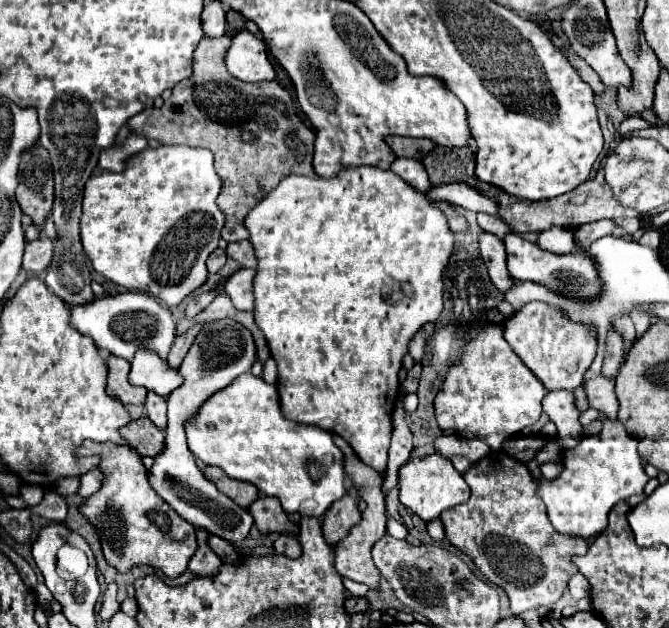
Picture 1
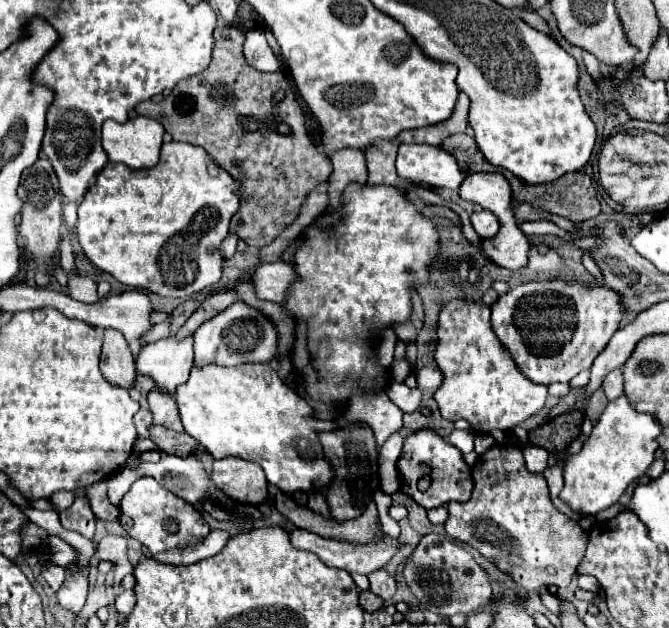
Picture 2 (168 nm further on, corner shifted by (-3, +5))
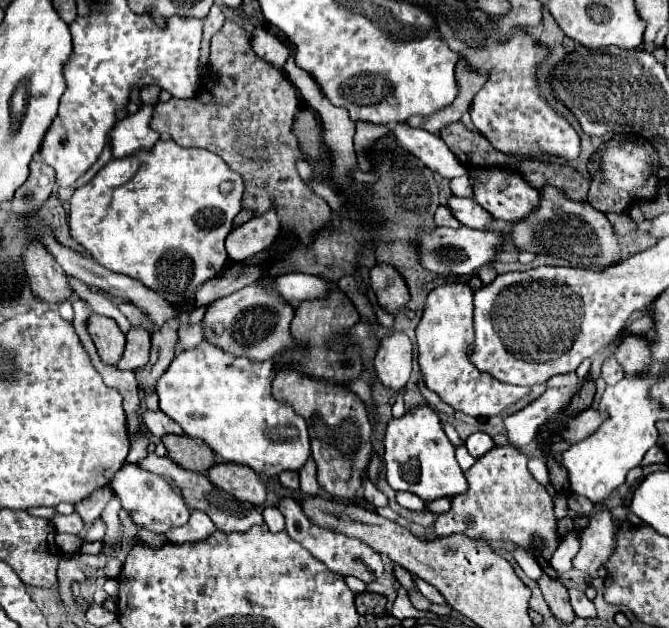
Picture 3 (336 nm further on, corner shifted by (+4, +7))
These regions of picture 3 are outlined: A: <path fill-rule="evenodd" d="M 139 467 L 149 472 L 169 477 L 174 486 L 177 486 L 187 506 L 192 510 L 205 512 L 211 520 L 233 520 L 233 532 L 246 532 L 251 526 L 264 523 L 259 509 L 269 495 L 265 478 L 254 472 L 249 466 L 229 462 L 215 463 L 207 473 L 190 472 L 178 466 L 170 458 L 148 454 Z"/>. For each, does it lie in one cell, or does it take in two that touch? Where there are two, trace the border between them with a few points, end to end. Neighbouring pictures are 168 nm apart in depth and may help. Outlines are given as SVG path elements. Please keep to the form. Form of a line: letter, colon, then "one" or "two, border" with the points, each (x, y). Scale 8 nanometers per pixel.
A: two, border (206, 473), (208, 478), (222, 490), (232, 493), (238, 499), (249, 501), (254, 506)

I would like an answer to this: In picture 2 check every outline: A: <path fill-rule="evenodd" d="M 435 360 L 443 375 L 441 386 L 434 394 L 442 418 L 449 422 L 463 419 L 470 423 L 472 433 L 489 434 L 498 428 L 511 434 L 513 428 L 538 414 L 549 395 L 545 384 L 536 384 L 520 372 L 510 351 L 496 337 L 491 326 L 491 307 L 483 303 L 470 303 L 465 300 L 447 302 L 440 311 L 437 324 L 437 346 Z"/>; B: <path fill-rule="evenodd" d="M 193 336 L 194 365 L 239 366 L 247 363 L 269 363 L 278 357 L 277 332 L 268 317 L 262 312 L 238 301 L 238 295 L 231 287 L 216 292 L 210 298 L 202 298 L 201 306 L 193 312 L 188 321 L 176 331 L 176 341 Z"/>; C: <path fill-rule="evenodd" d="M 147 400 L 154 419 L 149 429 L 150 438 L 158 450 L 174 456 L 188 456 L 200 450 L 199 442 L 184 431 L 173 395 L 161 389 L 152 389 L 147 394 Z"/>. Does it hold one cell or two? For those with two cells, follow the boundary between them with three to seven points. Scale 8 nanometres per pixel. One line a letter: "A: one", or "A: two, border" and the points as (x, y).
A: one
B: two, border (237, 301), (234, 301), (204, 321), (193, 332), (193, 335)
C: two, border (154, 424), (164, 425), (177, 432), (183, 431)

